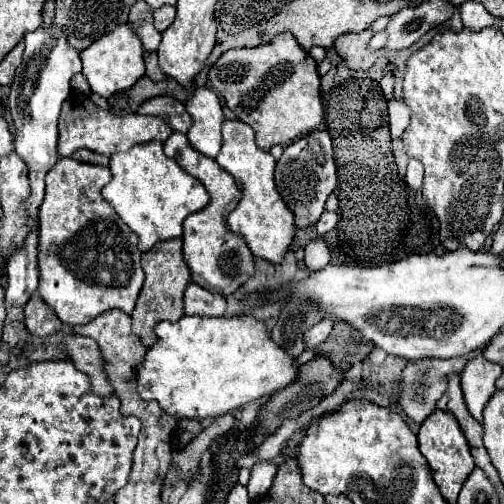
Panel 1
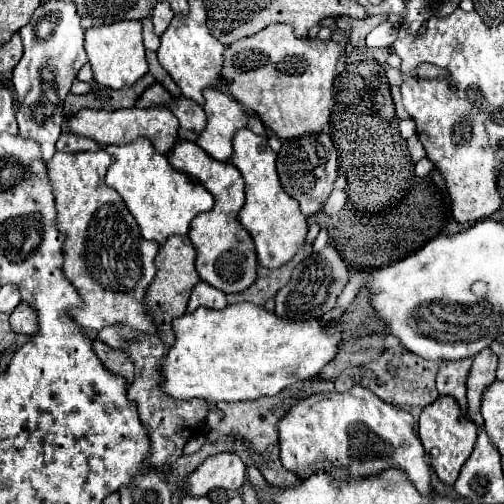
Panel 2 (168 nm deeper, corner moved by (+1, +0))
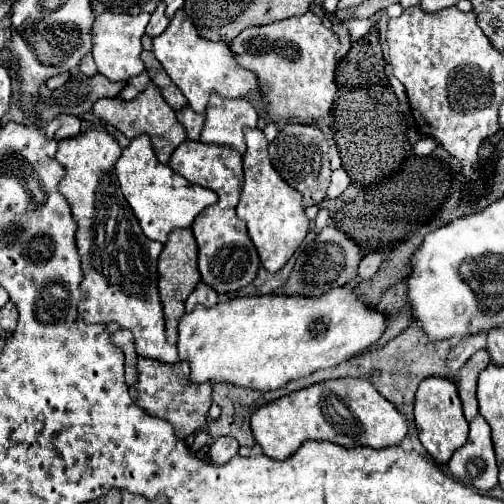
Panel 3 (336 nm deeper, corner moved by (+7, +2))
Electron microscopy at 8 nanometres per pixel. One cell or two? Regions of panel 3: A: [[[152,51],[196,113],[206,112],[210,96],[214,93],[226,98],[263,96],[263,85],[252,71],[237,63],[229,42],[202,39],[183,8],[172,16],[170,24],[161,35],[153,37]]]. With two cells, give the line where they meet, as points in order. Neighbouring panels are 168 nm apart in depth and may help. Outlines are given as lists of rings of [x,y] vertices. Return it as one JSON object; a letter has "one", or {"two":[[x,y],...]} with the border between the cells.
{"A":"one"}

